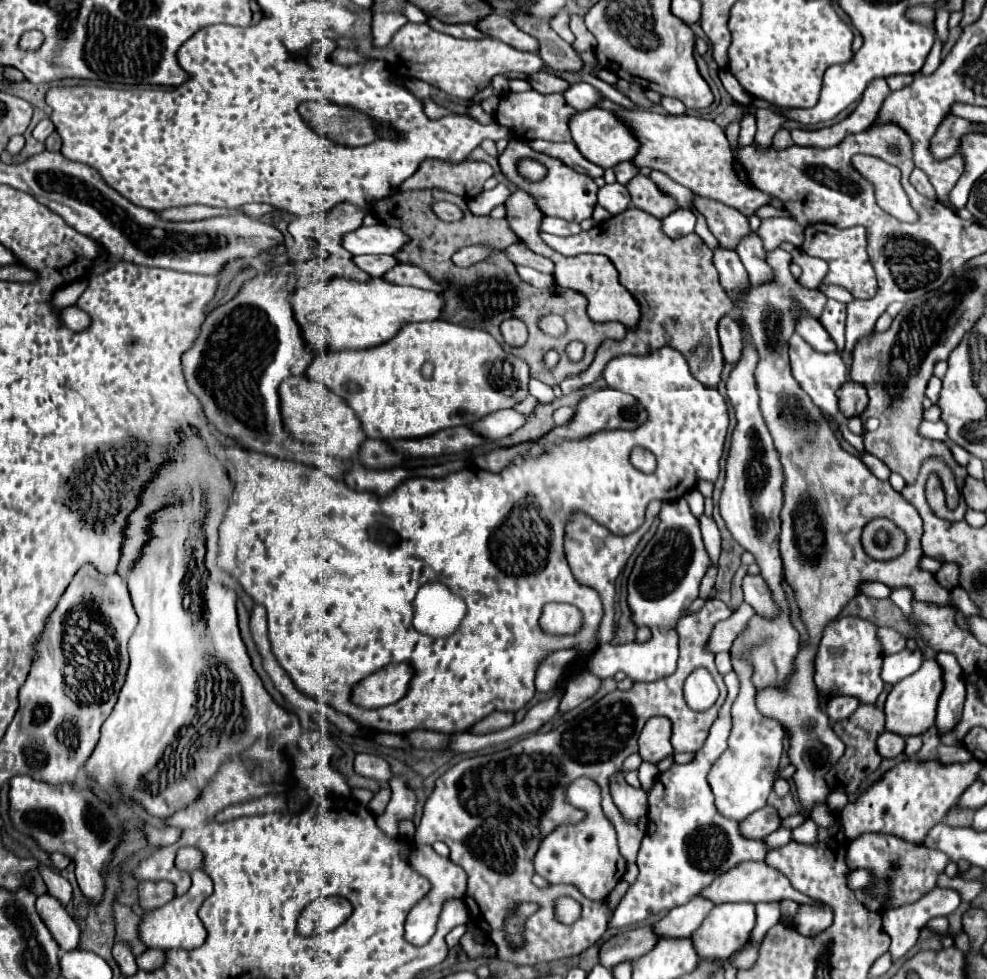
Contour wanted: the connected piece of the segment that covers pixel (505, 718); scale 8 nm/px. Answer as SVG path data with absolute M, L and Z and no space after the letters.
M493 713L493 715L487 715L485 719L481 719L481 723L473 725L473 733L477 735L483 735L483 733L493 733L493 731L499 731L499 729L505 729L513 725L513 713Z

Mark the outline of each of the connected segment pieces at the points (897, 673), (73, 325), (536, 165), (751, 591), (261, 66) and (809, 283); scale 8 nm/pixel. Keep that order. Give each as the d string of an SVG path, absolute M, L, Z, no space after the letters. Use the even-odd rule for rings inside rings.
M901 651L895 655L883 657L883 667L881 667L881 679L889 685L899 683L907 675L915 673L923 663L923 653L921 651Z
M69 305L69 307L61 309L59 319L61 319L63 327L73 329L73 331L85 329L85 327L89 325L89 315L87 315L87 313L81 313L81 309L79 309L77 305Z
M521 159L517 163L517 171L521 177L525 177L531 183L537 183L537 181L545 179L545 175L547 175L547 167L535 159Z
M745 575L743 593L745 593L745 601L751 607L755 607L757 613L765 617L773 617L777 613L777 607L769 595L769 587L765 585L761 575Z
M265 17L261 23L253 25L253 27L233 27L233 25L209 25L205 29L201 29L197 35L193 35L187 43L181 45L181 49L177 51L177 59L179 65L189 73L189 81L179 85L179 87L167 87L160 85L149 85L138 83L137 85L125 85L119 83L107 83L105 81L89 81L85 80L75 87L53 87L47 91L47 105L53 107L51 113L51 121L55 123L55 129L59 131L61 139L63 139L63 147L61 153L71 159L71 161L81 161L87 163L91 167L95 167L101 177L113 187L117 189L123 197L127 197L129 201L133 201L135 205L143 205L147 209L153 211L161 211L167 207L179 207L179 205L209 205L209 207L227 207L227 209L237 209L245 203L267 203L279 211L287 211L298 217L311 217L311 227L316 224L323 225L325 211L331 211L337 203L341 201L349 201L353 205L371 209L371 203L377 199L383 199L385 195L391 195L393 191L399 189L399 185L417 171L419 163L427 157L435 157L435 159L447 159L453 163L463 161L483 139L507 139L509 131L505 131L505 127L497 127L497 123L489 123L489 125L481 125L471 117L459 117L459 115L447 115L441 117L437 121L431 121L425 111L423 111L423 103L419 99L415 99L403 85L397 85L387 69L383 61L377 59L369 59L369 61L361 61L349 67L343 65L333 65L327 57L313 57L313 65L309 63L309 59L305 57L291 57L291 53L285 49L281 37L279 37L279 23L273 17ZM301 101L335 101L341 106L350 106L365 111L369 115L375 117L375 121L383 123L383 125L391 125L393 129L397 129L401 133L399 141L377 141L371 145L363 145L363 147L349 147L349 145L341 145L335 143L333 139L327 139L323 135L319 135L313 127L307 125L307 121L299 115L297 107Z
M784 242L780 245L782 249L787 251L793 251L793 263L797 263L801 267L801 277L797 279L797 283L801 287L807 287L807 289L817 289L821 279L825 277L827 273L827 263L823 259L815 259L815 257L809 257L805 255L801 249L793 247L791 243Z

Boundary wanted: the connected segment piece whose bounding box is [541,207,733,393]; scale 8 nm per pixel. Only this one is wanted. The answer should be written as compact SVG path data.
M629 207L627 211L613 215L609 221L599 223L589 231L581 231L579 235L557 237L541 233L541 239L549 247L565 256L581 253L607 255L619 271L621 285L633 295L633 299L637 299L641 307L637 325L627 329L623 341L603 341L595 353L593 363L585 371L581 371L579 375L571 375L569 379L563 379L559 383L563 393L571 393L583 385L593 383L597 377L601 377L607 361L617 355L641 355L663 345L669 345L685 355L695 379L699 379L707 387L717 387L723 369L717 321L723 315L731 313L733 303L729 303L729 299L725 299L725 291L721 291L717 269L713 265L713 251L703 243L703 239L697 233L689 233L681 239L669 239L667 235L661 235L659 225L661 221L653 215Z

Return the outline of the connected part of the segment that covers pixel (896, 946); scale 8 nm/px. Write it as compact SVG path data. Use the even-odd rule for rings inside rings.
M931 889L927 895L923 895L917 903L899 907L899 913L895 909L887 909L883 915L883 927L891 937L891 955L893 961L897 961L901 955L905 955L919 937L919 931L935 917L947 917L953 913L955 907L959 907L961 897L951 889Z

